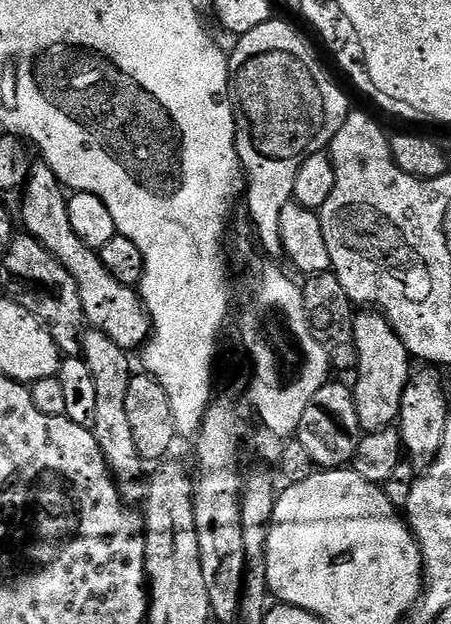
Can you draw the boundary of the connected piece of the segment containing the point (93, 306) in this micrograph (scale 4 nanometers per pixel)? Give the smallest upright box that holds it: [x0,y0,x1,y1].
[21,160,152,352]

